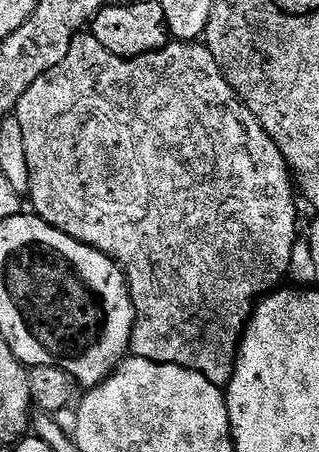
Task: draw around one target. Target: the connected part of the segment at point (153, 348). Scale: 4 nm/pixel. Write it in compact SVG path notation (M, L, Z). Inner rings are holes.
M80 34L72 42L68 54L64 57L64 62L60 62L60 66L48 70L40 78L36 78L36 82L32 82L32 86L28 86L28 90L20 98L16 115L21 128L24 129L24 146L28 153L28 168L30 174L28 200L30 199L34 203L33 211L44 222L53 224L55 228L60 229L64 234L68 234L72 238L76 238L80 242L84 242L88 246L100 250L105 256L111 256L121 266L122 272L126 275L126 281L130 287L130 297L134 303L134 329L130 335L129 355L139 356L140 358L151 360L157 364L171 364L172 366L180 366L188 370L196 370L196 374L204 374L204 378L208 378L208 382L212 382L220 389L225 389L229 385L232 374L234 373L234 367L238 361L238 346L242 342L242 336L246 333L246 323L249 322L250 315L254 312L254 308L257 306L261 297L269 296L271 292L283 287L290 270L290 263L292 262L292 246L300 239L300 232L298 232L298 208L294 205L296 180L292 175L292 169L287 164L284 154L280 150L280 146L276 146L276 142L266 133L262 123L249 112L241 98L234 93L232 86L228 86L228 82L216 62L216 58L212 58L212 54L206 49L205 43L171 42L158 52L149 52L143 56L127 58L104 50L104 46L100 46L100 42L96 42L94 36Z

